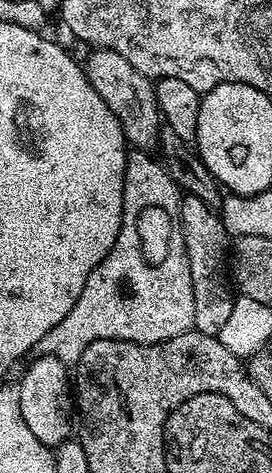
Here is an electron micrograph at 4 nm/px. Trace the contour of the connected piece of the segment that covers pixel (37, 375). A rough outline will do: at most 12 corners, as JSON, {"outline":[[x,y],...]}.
{"outline":[[36,356],[18,382],[22,418],[55,448],[74,434],[65,362]]}

